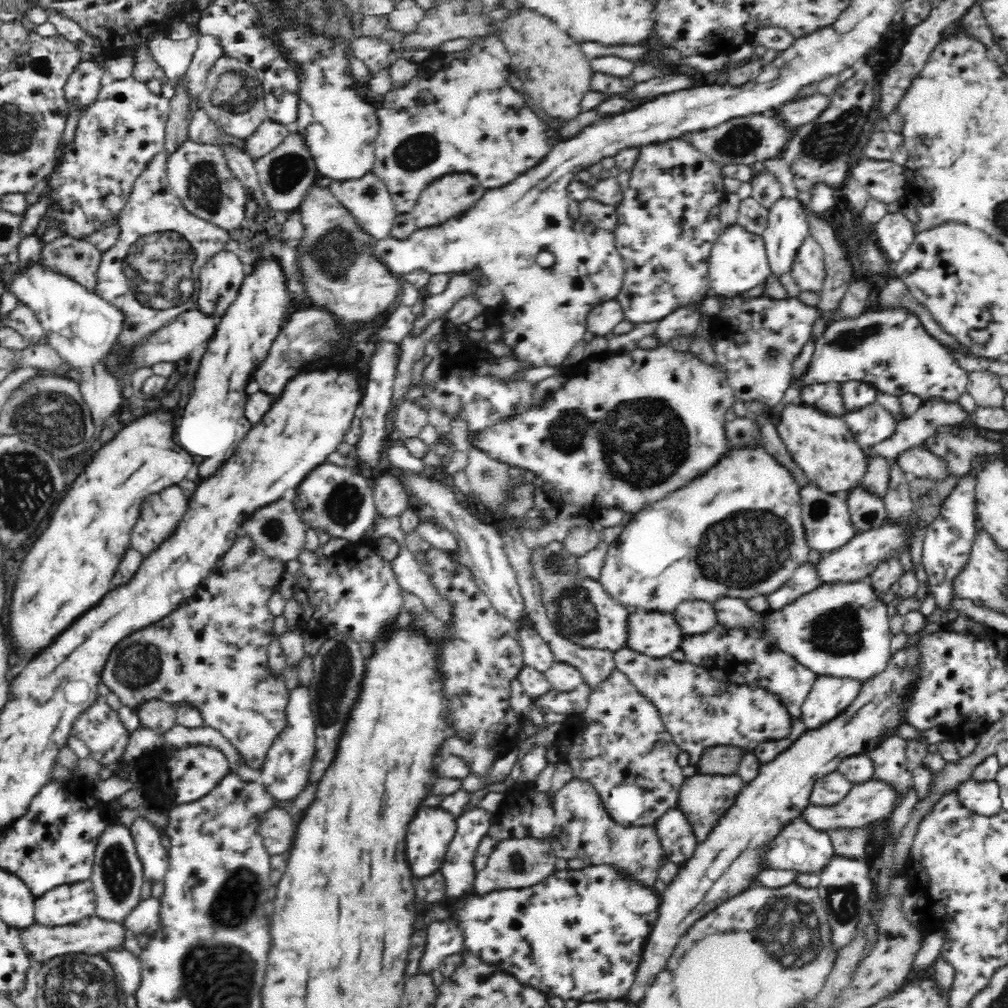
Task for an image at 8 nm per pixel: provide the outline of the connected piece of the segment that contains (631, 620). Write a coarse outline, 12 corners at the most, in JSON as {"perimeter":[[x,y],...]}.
{"perimeter":[[672,614],[628,616],[628,648],[654,658],[681,649]]}

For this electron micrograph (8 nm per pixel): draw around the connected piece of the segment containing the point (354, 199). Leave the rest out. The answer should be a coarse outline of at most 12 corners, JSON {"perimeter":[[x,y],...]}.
{"perimeter":[[372,172],[328,187],[372,239],[390,235],[398,213]]}

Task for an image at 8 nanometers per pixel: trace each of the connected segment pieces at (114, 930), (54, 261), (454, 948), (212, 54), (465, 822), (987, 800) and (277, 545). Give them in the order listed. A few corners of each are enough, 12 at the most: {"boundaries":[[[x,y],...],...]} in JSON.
{"boundaries":[[[94,915],[66,926],[20,930],[37,962],[124,950],[123,922]],[[63,234],[45,243],[43,266],[95,292],[101,252]],[[453,917],[428,926],[419,972],[429,975],[448,956],[463,953]],[[203,34],[186,72],[198,105],[210,68],[224,56],[220,37]],[[467,808],[440,872],[446,898],[472,892],[472,859],[494,818]],[[970,777],[954,791],[962,806],[990,817],[1002,810],[996,781]],[[295,504],[256,510],[240,533],[287,562],[304,548],[308,526]]]}

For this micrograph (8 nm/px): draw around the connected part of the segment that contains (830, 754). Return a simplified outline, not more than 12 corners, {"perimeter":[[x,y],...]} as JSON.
{"perimeter":[[922,643],[761,763],[660,895],[638,1005],[680,939],[767,868],[815,780],[907,722]]}

